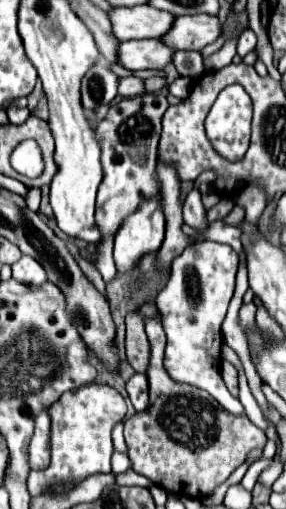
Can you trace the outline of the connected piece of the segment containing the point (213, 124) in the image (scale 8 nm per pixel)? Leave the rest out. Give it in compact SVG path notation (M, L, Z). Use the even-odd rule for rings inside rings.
M228 85L220 91L206 117L206 135L214 149L226 157L242 157L250 143L252 101L240 85Z

